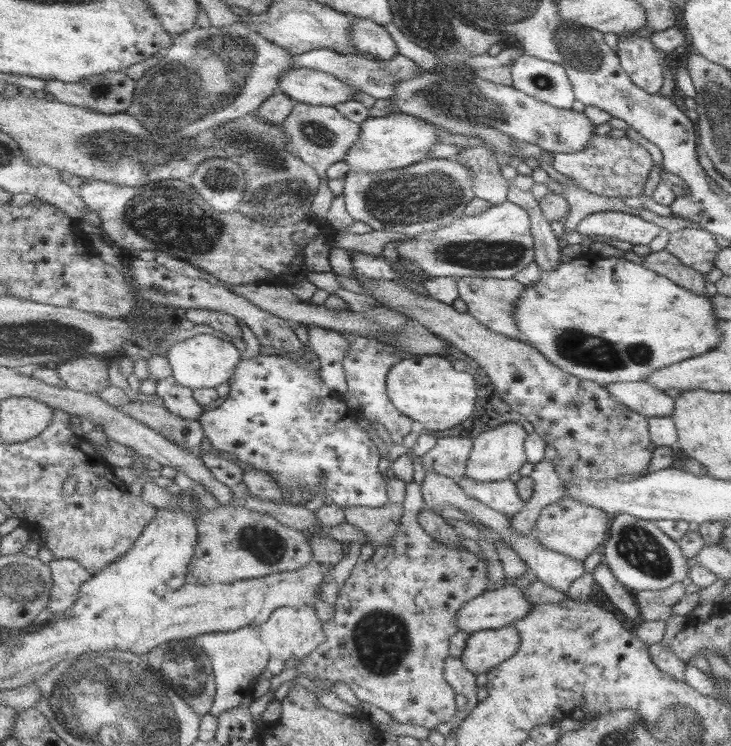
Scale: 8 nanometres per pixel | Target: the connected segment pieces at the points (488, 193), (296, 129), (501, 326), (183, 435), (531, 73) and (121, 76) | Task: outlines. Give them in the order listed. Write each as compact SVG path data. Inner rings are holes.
M466 147L456 158L475 176L478 197L493 205L509 201L511 181L503 173L503 166L488 147Z
M296 101L293 114L286 121L285 127L291 138L290 148L302 160L314 166L324 178L330 166L347 160L350 151L357 145L363 133L363 126L346 118L338 107L314 106L300 101Z
M460 277L458 278L461 298L468 304L469 314L482 322L490 329L498 333L505 334L512 339L521 341L521 334L518 332L518 326L512 318L514 308L521 298L521 294L525 292L526 287L513 278L498 277Z
M161 397L149 403L129 402L118 406L118 410L134 416L140 422L190 451L192 455L203 459L202 442L207 437L204 425L199 420L174 414Z
M521 54L514 58L509 67L513 80L511 86L516 90L566 110L576 102L568 72L558 63Z
M125 71L105 72L104 74L95 74L84 82L64 82L53 78L49 80L47 92L49 97L66 104L83 106L92 112L100 112L100 114L118 114L126 113L126 110L134 105L136 84L138 82L134 78L130 78Z

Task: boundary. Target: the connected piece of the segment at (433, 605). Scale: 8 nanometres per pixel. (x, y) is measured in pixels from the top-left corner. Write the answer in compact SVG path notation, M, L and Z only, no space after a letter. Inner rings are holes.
M415 481L407 486L407 499L404 504L405 513L403 516L403 525L399 526L399 531L395 539L386 546L376 549L376 553L368 561L360 560L356 565L350 580L341 588L340 597L336 605L335 617L325 623L325 630L328 632L328 640L315 650L310 656L301 659L302 663L295 666L304 676L318 676L335 684L335 682L347 683L360 701L370 702L377 707L387 711L392 718L402 724L415 724L424 726L430 730L435 730L444 724L444 722L454 722L454 716L458 714L458 702L456 702L457 690L448 682L446 678L446 661L451 657L451 641L453 636L461 631L459 625L459 612L466 607L472 600L484 595L490 588L490 576L488 576L488 561L485 562L478 554L470 552L467 549L452 548L447 544L438 542L421 525L421 513L427 508L427 500L424 496L423 485Z

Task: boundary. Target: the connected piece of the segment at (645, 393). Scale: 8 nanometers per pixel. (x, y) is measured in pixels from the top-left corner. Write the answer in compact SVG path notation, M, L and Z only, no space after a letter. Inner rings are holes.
M614 382L604 387L618 403L635 410L648 418L668 417L673 412L676 402L665 392L656 390L648 382Z

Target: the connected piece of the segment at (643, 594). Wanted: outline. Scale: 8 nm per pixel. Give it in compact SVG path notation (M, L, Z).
M676 582L659 591L634 591L633 597L642 618L647 620L668 620L672 617L672 607L685 595L685 584Z

